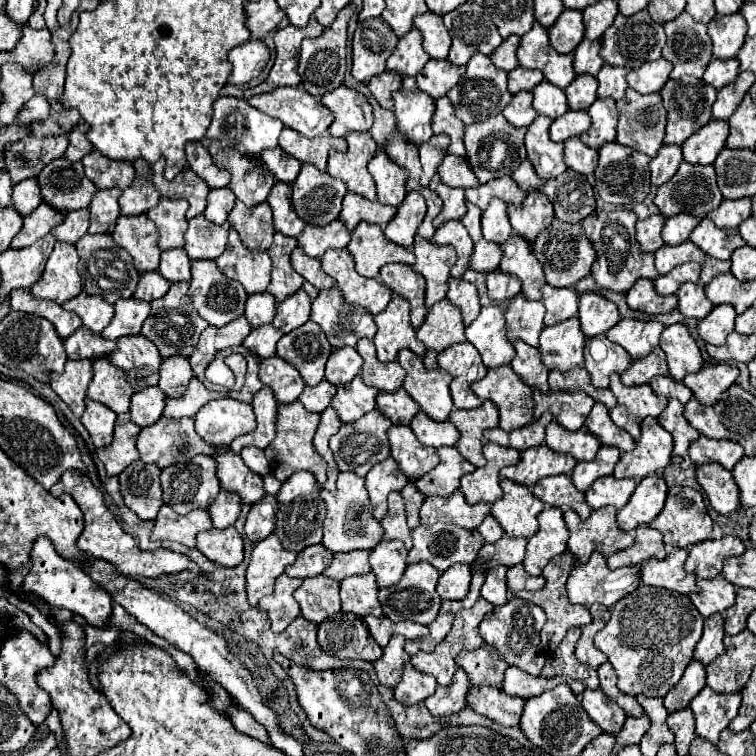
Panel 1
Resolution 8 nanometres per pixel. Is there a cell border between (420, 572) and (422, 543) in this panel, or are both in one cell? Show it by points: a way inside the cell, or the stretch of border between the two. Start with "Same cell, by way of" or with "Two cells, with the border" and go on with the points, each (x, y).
Two cells, with the border (408, 566), (414, 565), (415, 563), (427, 562), (428, 564), (433, 565), (433, 567), (440, 574)

